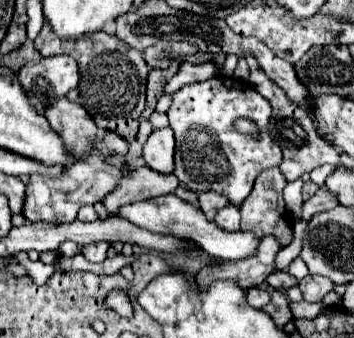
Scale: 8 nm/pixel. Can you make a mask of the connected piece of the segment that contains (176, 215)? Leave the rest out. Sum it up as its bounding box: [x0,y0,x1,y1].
[120,193,260,261]

